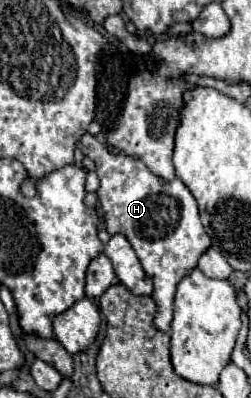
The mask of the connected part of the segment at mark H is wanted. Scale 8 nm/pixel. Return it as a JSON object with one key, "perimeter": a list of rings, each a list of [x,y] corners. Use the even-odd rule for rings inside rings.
{"perimeter":[[[86,133],[80,139],[80,149],[96,163],[100,179],[100,207],[110,235],[124,233],[132,243],[144,271],[154,281],[152,299],[158,305],[156,327],[168,331],[174,313],[174,291],[182,277],[196,269],[200,255],[210,247],[210,237],[198,217],[198,205],[190,189],[180,181],[166,181],[154,175],[138,157],[112,153],[94,135]]]}

